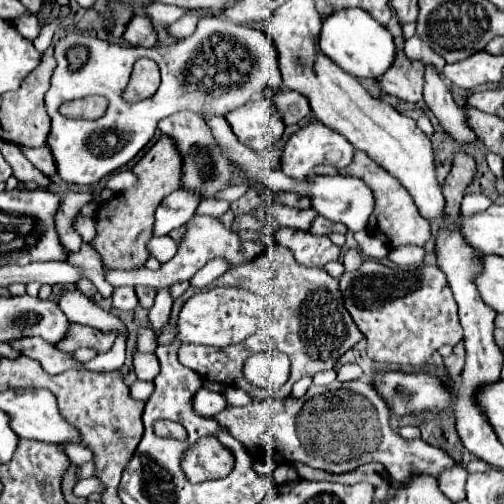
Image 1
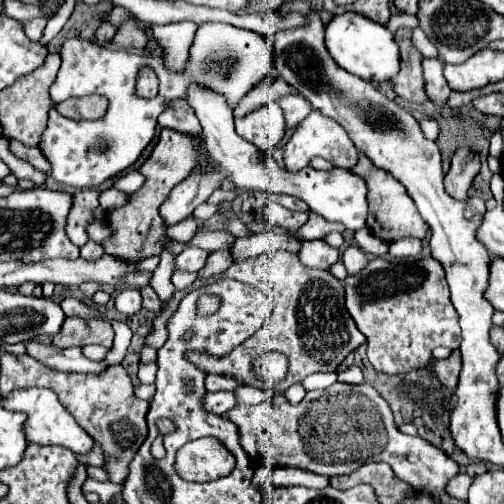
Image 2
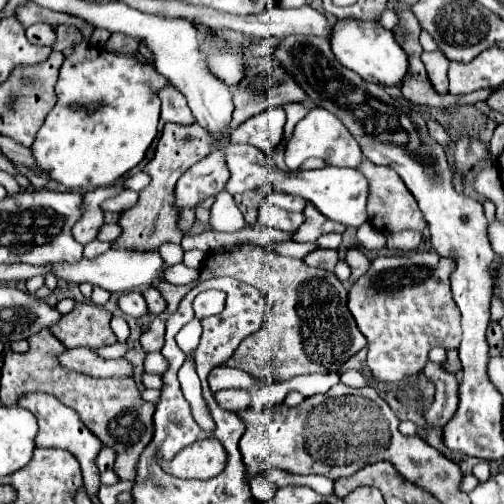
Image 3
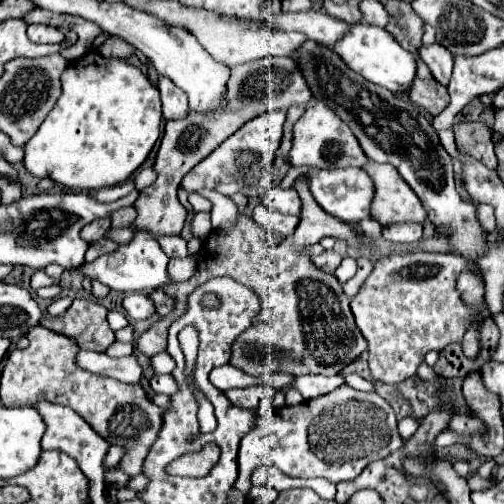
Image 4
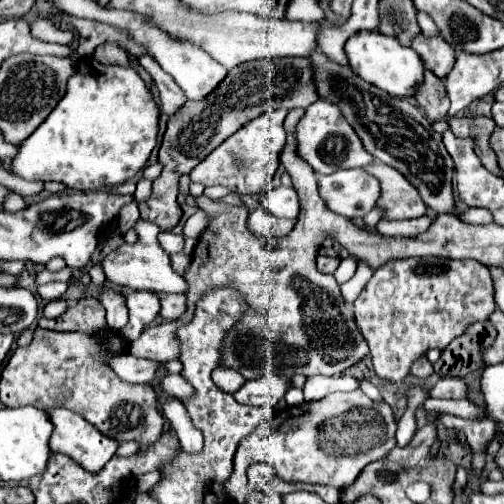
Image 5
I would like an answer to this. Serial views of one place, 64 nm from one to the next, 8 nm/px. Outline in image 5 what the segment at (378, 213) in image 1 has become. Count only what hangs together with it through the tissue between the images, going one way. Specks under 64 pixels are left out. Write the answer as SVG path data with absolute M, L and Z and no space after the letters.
M372 162L368 164L366 172L374 174L382 184L378 206L386 210L384 218L406 220L406 218L418 218L426 214L426 204L422 202L418 190L392 166Z

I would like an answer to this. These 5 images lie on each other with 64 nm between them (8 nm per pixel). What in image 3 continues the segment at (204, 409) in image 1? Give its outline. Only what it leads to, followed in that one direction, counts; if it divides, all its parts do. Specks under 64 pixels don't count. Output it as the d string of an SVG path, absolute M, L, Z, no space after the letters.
M220 390L216 392L216 400L220 400L222 408L228 410L244 410L250 406L250 392L248 390Z

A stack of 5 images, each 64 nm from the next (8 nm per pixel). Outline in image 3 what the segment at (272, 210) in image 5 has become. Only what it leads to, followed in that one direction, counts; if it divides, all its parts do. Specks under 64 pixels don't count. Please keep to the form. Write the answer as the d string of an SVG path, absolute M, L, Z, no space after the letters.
M272 190L268 196L266 196L266 202L282 208L282 210L288 210L288 212L302 212L304 210L304 202L300 196L292 196L292 194L284 194L284 192L278 192L278 190Z

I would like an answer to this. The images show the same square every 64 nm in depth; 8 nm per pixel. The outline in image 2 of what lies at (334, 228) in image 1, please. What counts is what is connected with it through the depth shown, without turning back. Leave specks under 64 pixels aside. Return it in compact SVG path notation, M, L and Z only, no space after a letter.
M310 212L308 222L296 232L296 236L298 236L300 240L316 240L316 238L322 238L322 236L334 232L334 230L336 230L336 232L342 232L342 226L336 224L336 222L324 220L324 218L318 216L316 212Z

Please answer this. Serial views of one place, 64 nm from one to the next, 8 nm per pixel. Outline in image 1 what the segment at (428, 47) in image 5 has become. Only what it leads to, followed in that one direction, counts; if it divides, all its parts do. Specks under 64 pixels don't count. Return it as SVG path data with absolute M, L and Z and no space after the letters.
M426 66L424 72L424 102L436 114L444 130L460 144L472 144L474 132L466 126L462 108L454 102L450 90L442 82L438 70L434 66Z

